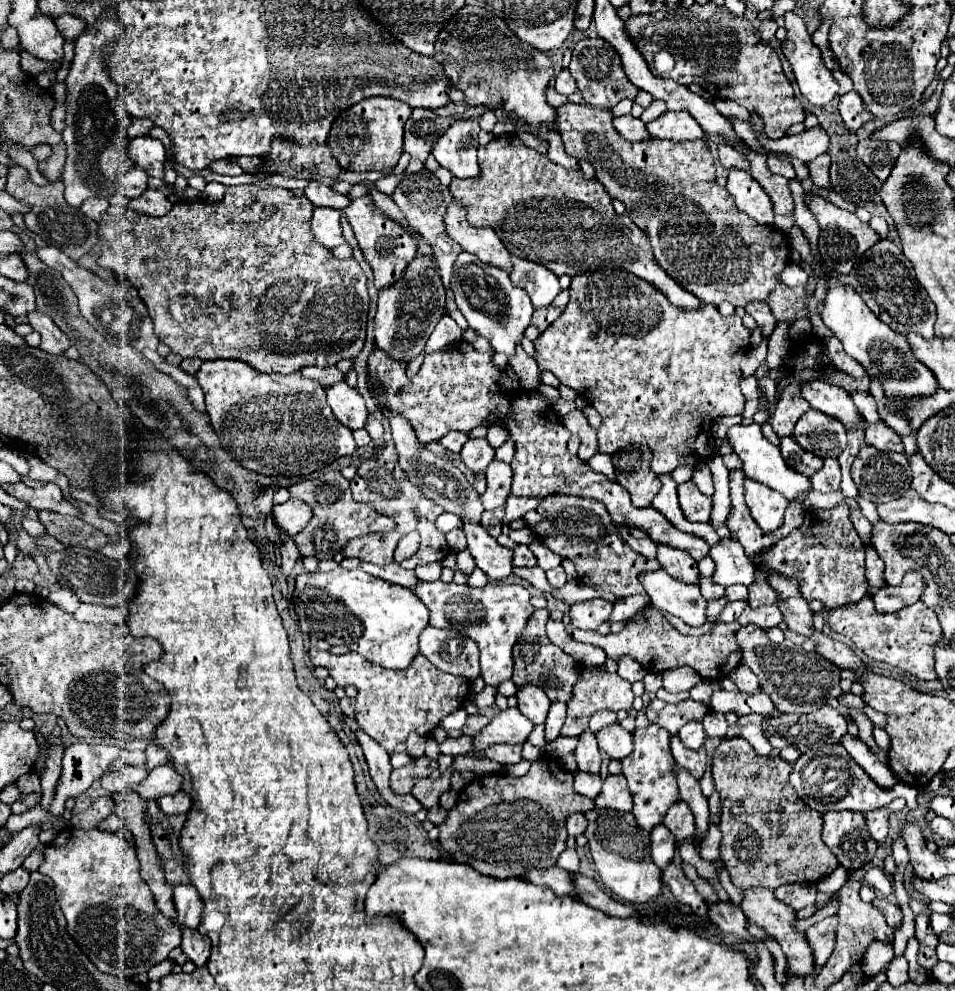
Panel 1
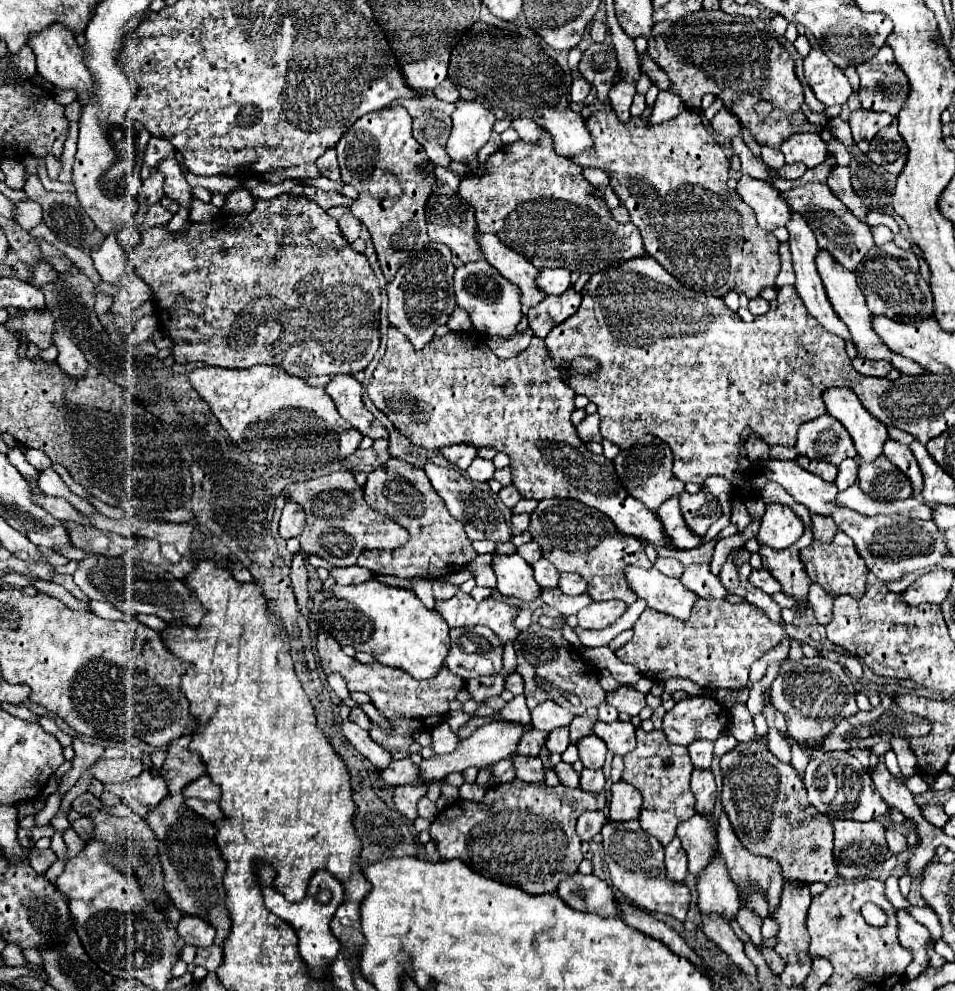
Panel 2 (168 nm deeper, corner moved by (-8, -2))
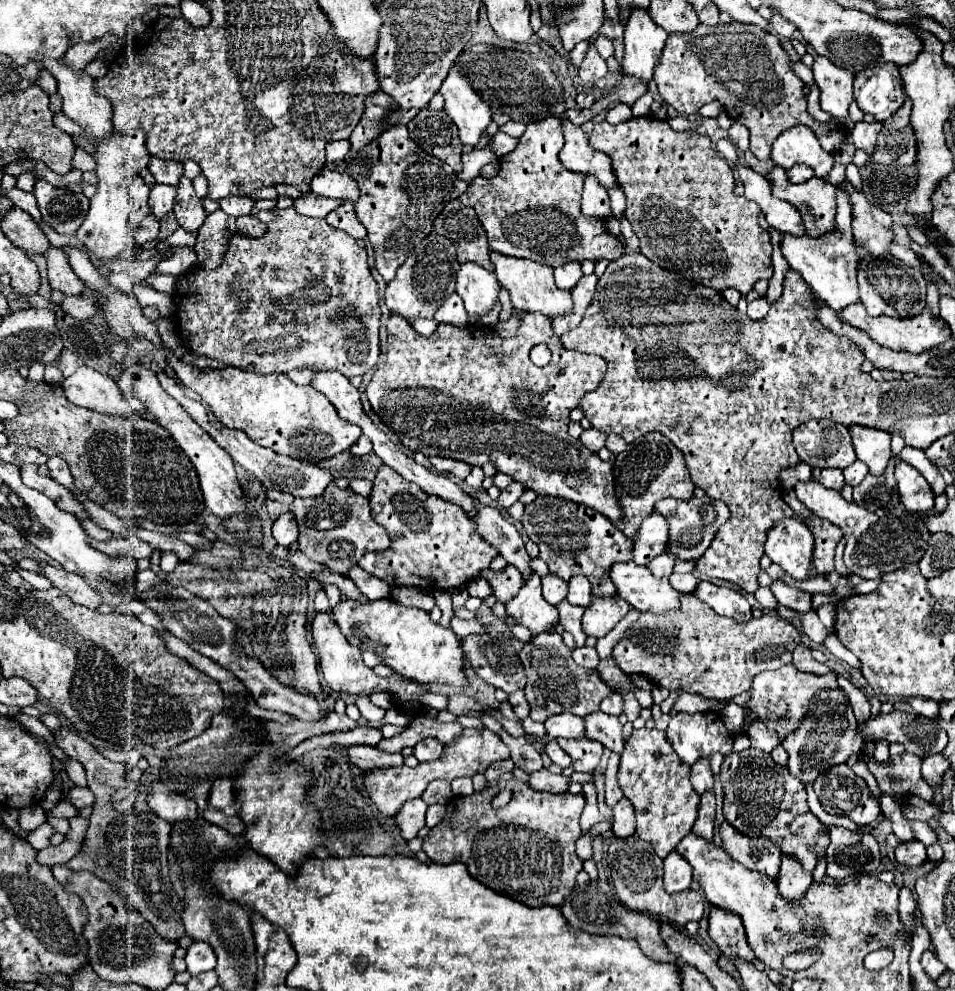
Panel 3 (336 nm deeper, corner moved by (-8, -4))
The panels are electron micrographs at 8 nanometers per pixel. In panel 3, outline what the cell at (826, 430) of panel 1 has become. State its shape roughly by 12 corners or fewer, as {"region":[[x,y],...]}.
{"region":[[813,419],[793,431],[811,469],[845,469],[857,459],[849,429]]}

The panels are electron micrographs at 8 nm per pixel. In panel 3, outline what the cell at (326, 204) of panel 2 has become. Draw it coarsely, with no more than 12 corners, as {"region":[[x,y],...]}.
{"region":[[315,193],[295,199],[299,215],[323,219],[337,209],[341,199],[327,199]]}

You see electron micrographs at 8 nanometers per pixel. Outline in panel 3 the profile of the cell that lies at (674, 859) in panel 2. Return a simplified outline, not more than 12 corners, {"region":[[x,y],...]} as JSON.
{"region":[[671,853],[665,859],[665,889],[679,893],[691,887],[691,865]]}

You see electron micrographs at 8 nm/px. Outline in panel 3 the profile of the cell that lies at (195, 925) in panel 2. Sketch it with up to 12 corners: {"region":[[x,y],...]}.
{"region":[[201,941],[187,949],[185,961],[191,975],[217,965],[213,947]]}

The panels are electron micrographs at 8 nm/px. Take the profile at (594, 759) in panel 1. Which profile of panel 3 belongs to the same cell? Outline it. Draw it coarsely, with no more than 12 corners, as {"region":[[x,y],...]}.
{"region":[[557,739],[575,771],[593,773],[603,753],[591,739]]}

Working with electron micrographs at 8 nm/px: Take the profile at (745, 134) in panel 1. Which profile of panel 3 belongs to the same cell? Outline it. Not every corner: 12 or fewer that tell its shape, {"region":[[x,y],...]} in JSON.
{"region":[[783,167],[765,179],[799,209],[807,235],[835,227],[837,187],[825,179],[793,185]]}

